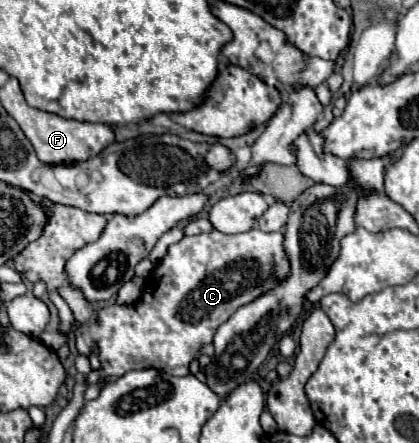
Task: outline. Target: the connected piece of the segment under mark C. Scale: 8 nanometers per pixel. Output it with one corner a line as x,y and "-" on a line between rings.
258,228
240,234
222,234
212,230
208,234
182,238
178,244
172,244
164,256
164,260
152,270
150,278
144,284
142,296
128,306
106,306
98,310
98,320
90,326
78,328
76,332
76,348
84,354
84,336
92,342
98,342
100,352
100,368
92,370
86,376
86,384
96,384
100,380
114,382
130,370
156,368
174,376
188,374
190,360
200,352
204,344
210,344
218,326
224,324
240,306
252,302
252,298
260,296
264,290
270,290
290,274
290,262
284,258
282,248
282,232
266,234

